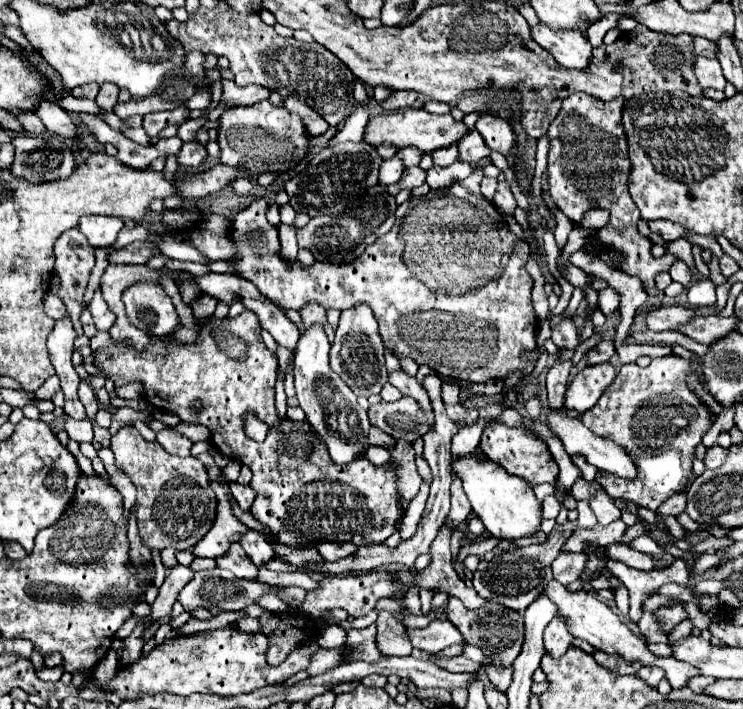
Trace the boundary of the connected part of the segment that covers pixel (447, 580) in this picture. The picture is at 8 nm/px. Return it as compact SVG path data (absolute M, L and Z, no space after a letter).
M442 524L442 528L438 530L438 536L434 538L434 544L430 544L430 556L432 556L430 566L426 566L424 570L416 572L416 574L412 574L410 570L396 570L396 572L394 572L394 576L398 576L398 580L402 580L402 584L406 584L406 592L402 592L402 596L390 596L390 600L404 602L408 590L416 586L418 590L438 590L438 592L446 592L448 596L454 596L454 598L462 600L462 604L464 604L466 608L470 608L470 610L482 606L484 602L486 602L486 604L490 602L490 600L478 596L478 592L474 592L474 588L466 586L466 584L458 578L456 570L452 568L452 554L450 554L450 538L452 538L452 532L454 532L454 528L452 528L450 524Z

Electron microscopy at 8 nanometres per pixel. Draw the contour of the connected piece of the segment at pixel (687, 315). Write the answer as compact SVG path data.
M662 306L656 308L648 314L646 322L648 328L654 332L664 332L664 330L676 330L678 324L686 324L686 320L696 318L698 314L690 308L682 308L682 306Z

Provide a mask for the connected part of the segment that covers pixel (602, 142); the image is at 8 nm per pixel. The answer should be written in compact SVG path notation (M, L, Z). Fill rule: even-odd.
M576 92L562 102L558 116L548 128L548 186L552 202L572 220L572 224L580 224L582 216L586 216L588 210L608 210L608 224L602 226L594 236L598 244L602 244L600 250L616 252L622 258L618 270L640 278L646 288L652 288L656 284L656 276L660 272L666 272L676 258L672 254L654 258L652 242L636 228L640 212L628 192L630 158L626 134L622 128L622 108L624 98L604 104L584 92Z

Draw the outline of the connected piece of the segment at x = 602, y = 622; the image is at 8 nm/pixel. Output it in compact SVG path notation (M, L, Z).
M550 580L550 584L544 588L544 594L548 594L550 600L558 606L558 614L568 618L568 628L570 628L570 634L574 638L586 640L594 648L598 648L602 652L608 652L612 656L622 656L622 660L626 660L628 664L640 662L642 666L658 666L658 668L662 668L666 672L666 680L670 682L672 688L686 688L688 682L698 676L698 672L694 672L694 668L690 668L690 664L682 664L682 662L678 662L674 658L664 658L664 656L652 654L648 650L646 642L640 636L632 634L632 630L604 602L600 602L590 592L580 590L580 592L572 594L562 584L558 584L556 580Z

